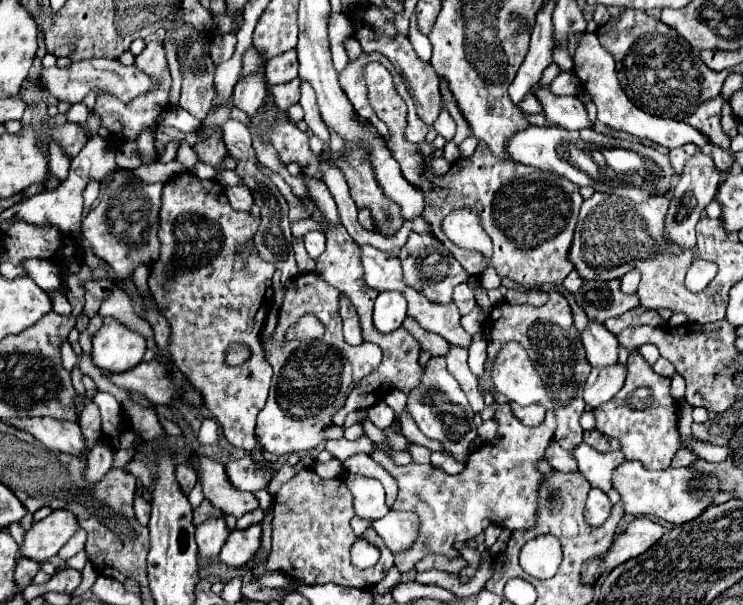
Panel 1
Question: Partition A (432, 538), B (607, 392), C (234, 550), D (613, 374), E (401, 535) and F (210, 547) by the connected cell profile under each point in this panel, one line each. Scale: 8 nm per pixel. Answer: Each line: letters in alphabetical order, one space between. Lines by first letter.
A
B D
C
E
F

